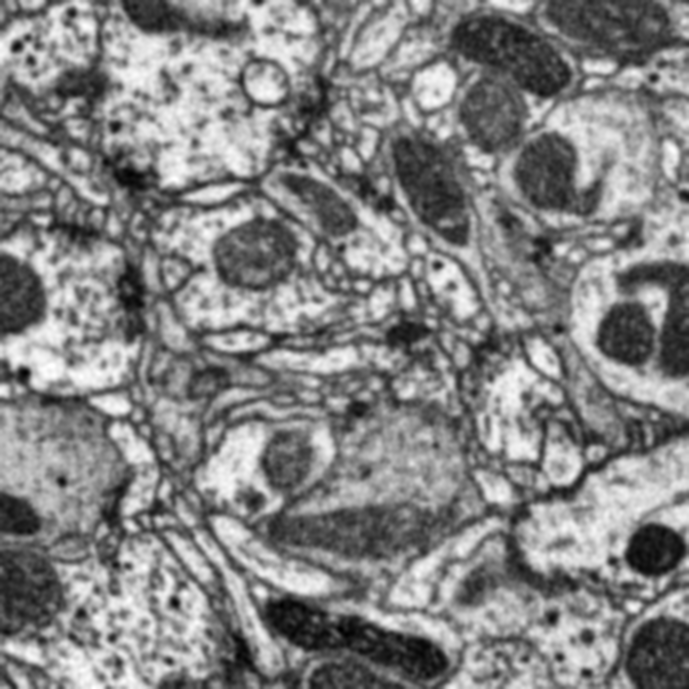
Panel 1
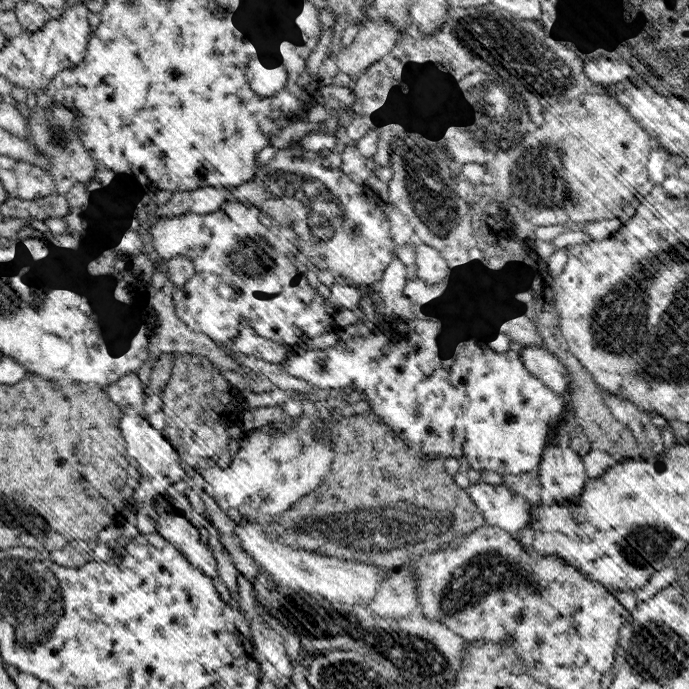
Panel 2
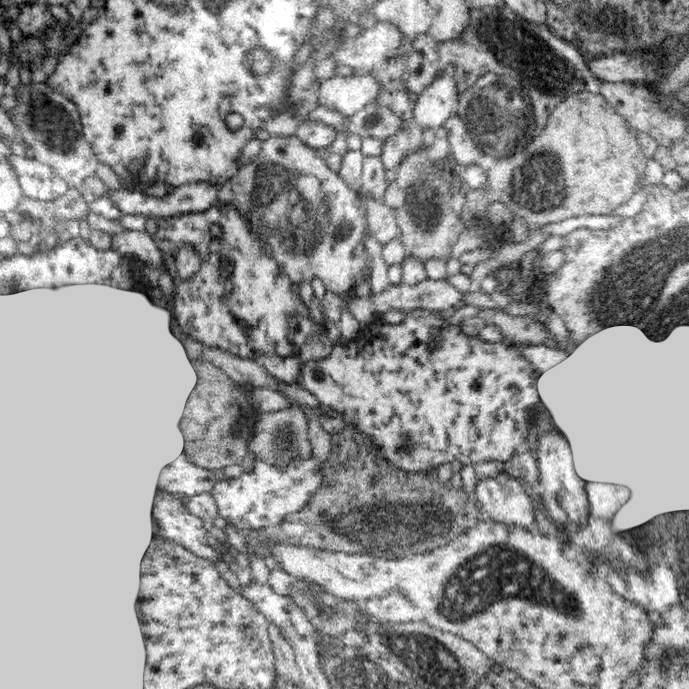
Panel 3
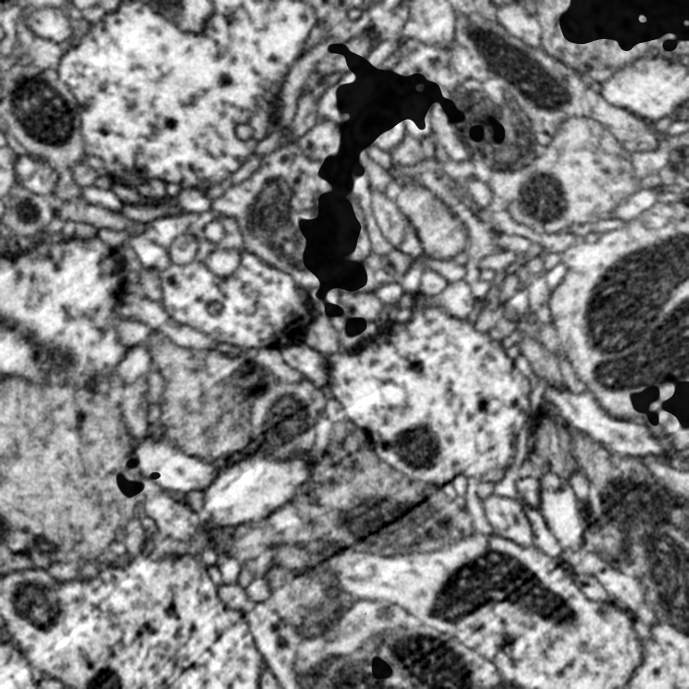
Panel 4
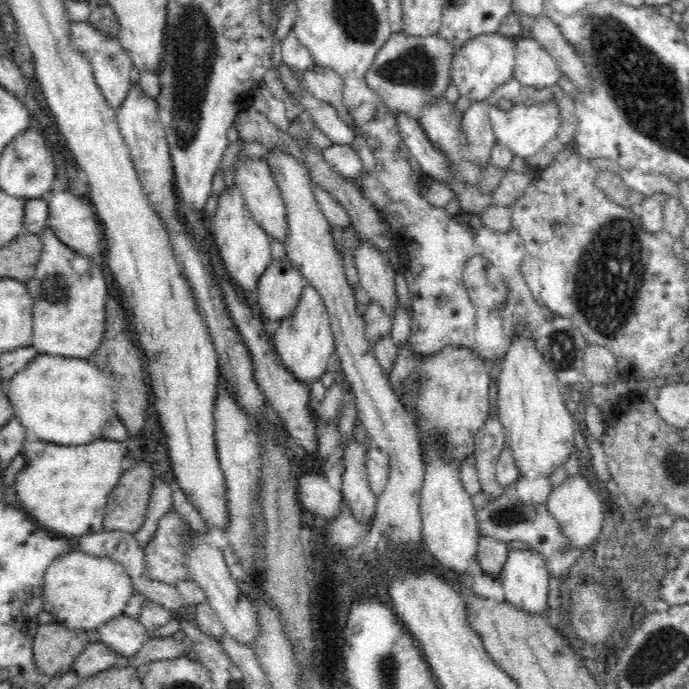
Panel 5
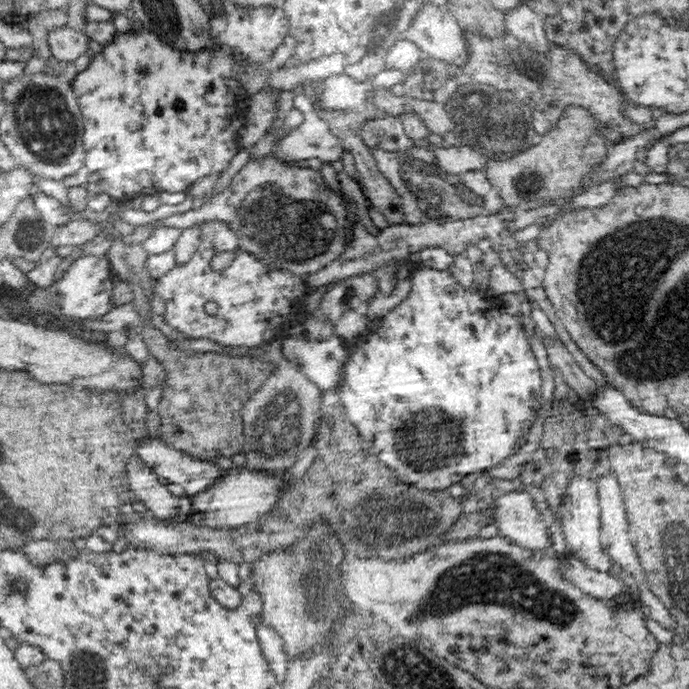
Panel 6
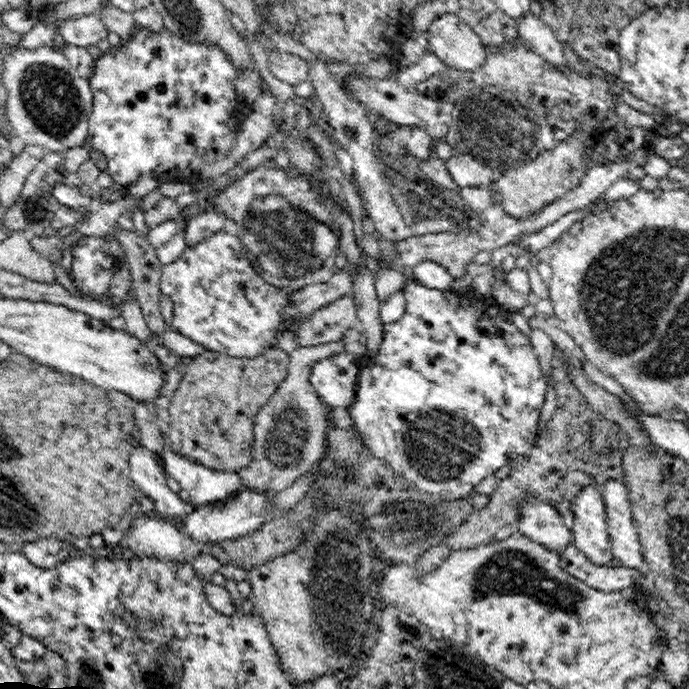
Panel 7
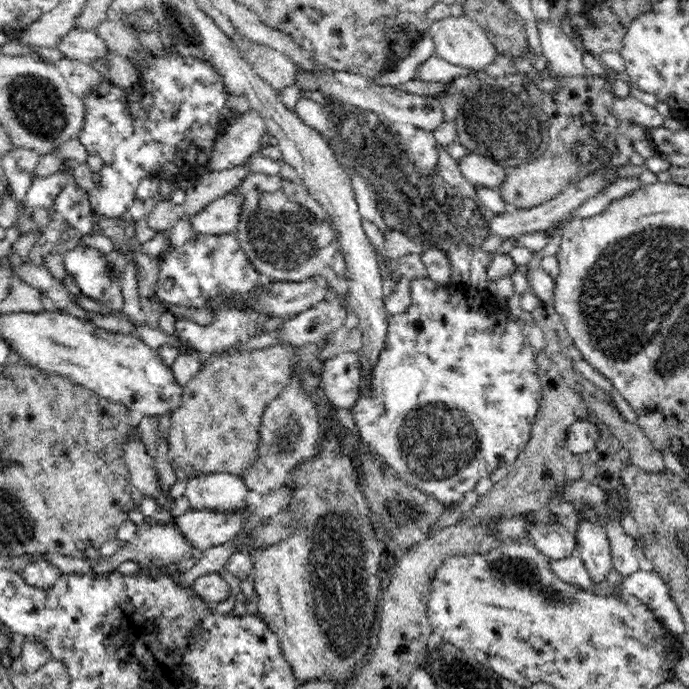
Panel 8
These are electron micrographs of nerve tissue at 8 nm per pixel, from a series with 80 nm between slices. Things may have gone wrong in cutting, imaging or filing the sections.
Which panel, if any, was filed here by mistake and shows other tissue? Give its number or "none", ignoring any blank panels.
5

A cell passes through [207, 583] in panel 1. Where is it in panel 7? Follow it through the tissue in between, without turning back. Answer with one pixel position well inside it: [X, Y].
[146, 472]

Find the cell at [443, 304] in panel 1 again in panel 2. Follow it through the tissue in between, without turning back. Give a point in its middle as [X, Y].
[431, 266]

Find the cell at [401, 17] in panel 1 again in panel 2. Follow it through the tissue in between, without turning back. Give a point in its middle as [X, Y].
[375, 40]

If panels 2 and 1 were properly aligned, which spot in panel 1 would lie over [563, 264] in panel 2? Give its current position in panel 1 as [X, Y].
[573, 268]

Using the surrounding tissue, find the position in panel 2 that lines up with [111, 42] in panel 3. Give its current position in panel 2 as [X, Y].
[116, 49]

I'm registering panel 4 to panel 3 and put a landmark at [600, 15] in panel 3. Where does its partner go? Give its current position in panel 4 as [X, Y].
[598, 45]

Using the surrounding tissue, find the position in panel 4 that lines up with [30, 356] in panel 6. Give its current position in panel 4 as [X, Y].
[25, 360]

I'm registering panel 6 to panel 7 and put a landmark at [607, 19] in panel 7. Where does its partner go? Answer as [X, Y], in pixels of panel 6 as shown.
[604, 22]

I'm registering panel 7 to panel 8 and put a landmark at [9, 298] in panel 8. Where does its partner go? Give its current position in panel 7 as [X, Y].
[9, 287]

